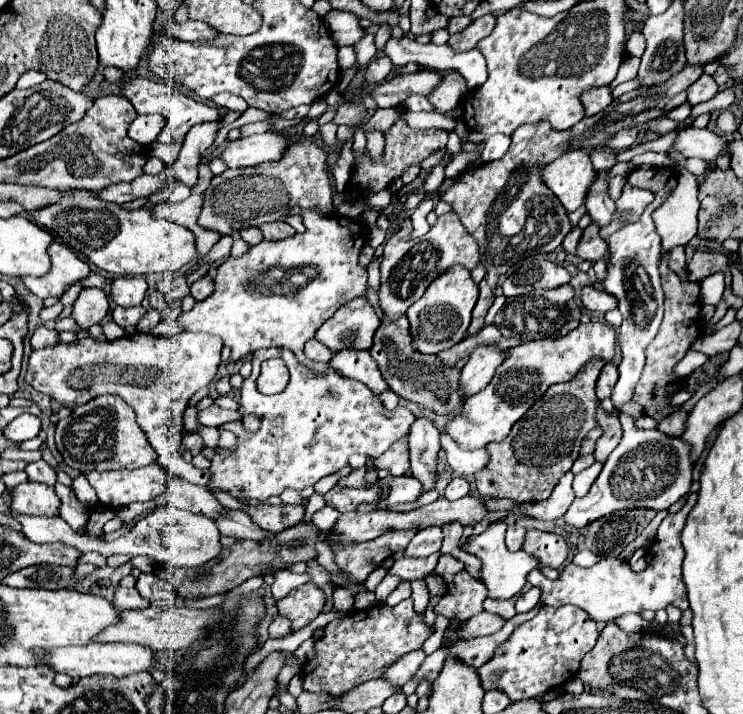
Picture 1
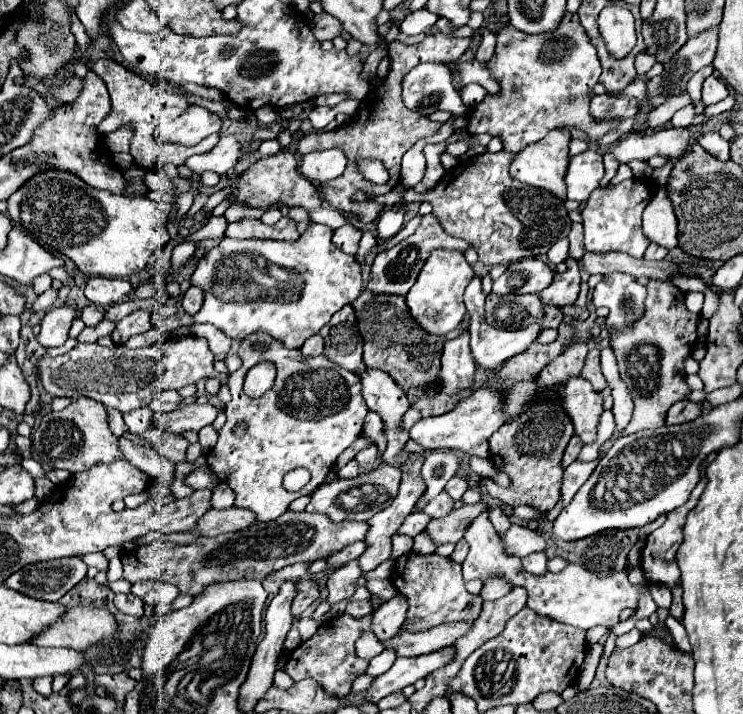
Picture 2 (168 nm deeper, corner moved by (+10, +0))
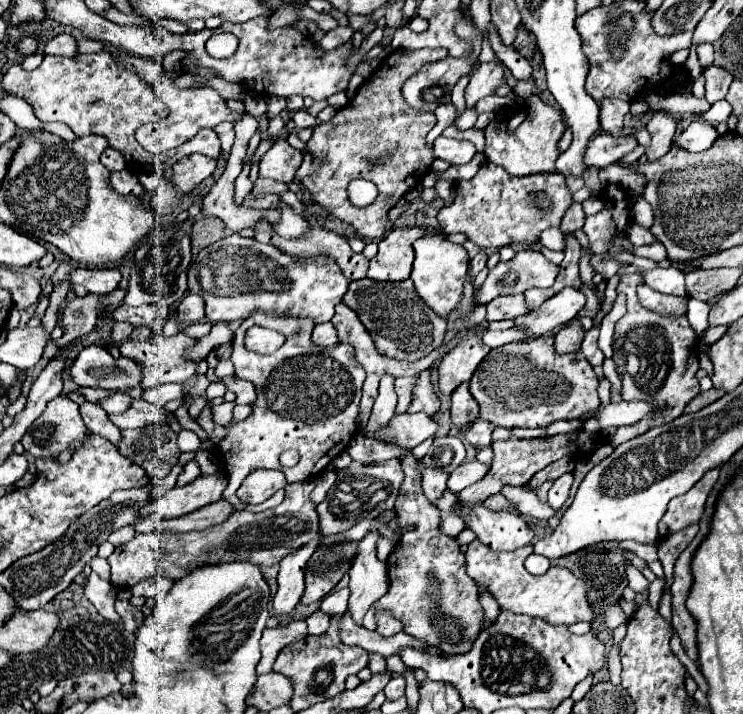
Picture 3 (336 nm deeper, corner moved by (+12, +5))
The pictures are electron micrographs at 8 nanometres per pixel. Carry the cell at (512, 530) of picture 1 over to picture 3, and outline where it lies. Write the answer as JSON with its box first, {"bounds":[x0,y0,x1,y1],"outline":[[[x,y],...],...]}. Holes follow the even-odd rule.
{"bounds":[484,493,514,511],"outline":[[[500,493],[490,495],[490,497],[484,501],[484,507],[490,509],[490,511],[500,511],[500,509],[510,509],[510,511],[514,511],[514,505],[512,505],[504,495],[500,495]]]}

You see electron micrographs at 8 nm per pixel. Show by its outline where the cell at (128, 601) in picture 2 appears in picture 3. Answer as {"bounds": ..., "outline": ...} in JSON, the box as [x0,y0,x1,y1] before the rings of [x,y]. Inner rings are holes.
{"bounds":[116,599,144,633],"outline":[[[116,599],[116,611],[118,611],[118,615],[122,617],[124,625],[128,627],[128,631],[136,633],[136,627],[144,621],[142,611],[140,611],[138,607],[134,607],[134,605],[132,605],[130,601],[126,601],[126,599]]]}

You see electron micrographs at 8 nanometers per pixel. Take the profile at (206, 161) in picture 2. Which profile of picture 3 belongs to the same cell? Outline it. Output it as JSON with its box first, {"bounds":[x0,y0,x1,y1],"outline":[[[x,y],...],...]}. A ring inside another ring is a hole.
{"bounds":[172,153,218,195],"outline":[[[194,153],[194,155],[188,155],[184,159],[180,159],[172,169],[174,169],[174,175],[172,175],[172,185],[176,187],[178,195],[188,195],[192,193],[206,177],[210,177],[214,171],[216,171],[216,165],[218,165],[218,159],[216,157],[208,157],[208,155],[200,155],[200,153]]]}

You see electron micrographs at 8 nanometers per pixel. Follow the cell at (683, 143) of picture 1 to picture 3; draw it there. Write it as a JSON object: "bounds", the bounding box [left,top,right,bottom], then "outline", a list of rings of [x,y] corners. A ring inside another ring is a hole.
{"bounds":[584,133,638,169],"outline":[[[598,133],[588,143],[584,163],[602,169],[602,167],[618,163],[622,157],[626,157],[636,147],[638,147],[638,141],[632,133],[622,135],[622,137],[612,137],[610,133]]]}

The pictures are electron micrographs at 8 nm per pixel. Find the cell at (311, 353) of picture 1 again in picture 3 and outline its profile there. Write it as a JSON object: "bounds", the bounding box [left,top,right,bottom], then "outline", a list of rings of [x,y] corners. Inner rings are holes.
{"bounds":[312,323,338,347],"outline":[[[320,323],[314,327],[312,331],[312,343],[320,345],[320,347],[332,347],[338,343],[336,339],[336,329],[332,327],[332,323]]]}

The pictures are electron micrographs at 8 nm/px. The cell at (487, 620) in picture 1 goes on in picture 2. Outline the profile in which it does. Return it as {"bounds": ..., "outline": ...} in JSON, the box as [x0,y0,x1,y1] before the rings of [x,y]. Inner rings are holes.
{"bounds":[382,622,472,656],"outline":[[[454,622],[454,624],[440,624],[426,632],[400,632],[398,636],[382,642],[386,650],[394,650],[396,656],[424,656],[428,652],[442,650],[450,646],[456,638],[464,636],[472,624],[468,622]]]}

